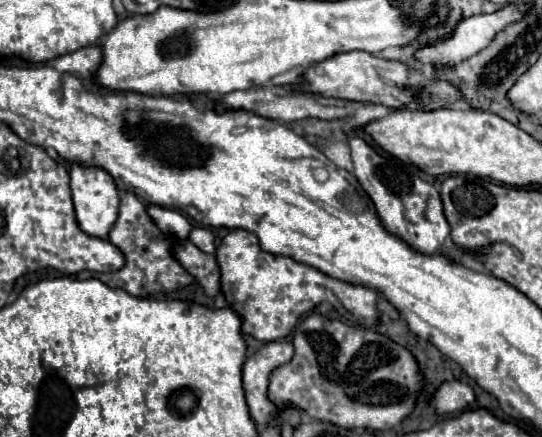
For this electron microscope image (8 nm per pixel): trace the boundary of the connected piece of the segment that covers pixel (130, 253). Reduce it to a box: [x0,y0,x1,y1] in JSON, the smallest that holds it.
[77,192,197,298]

